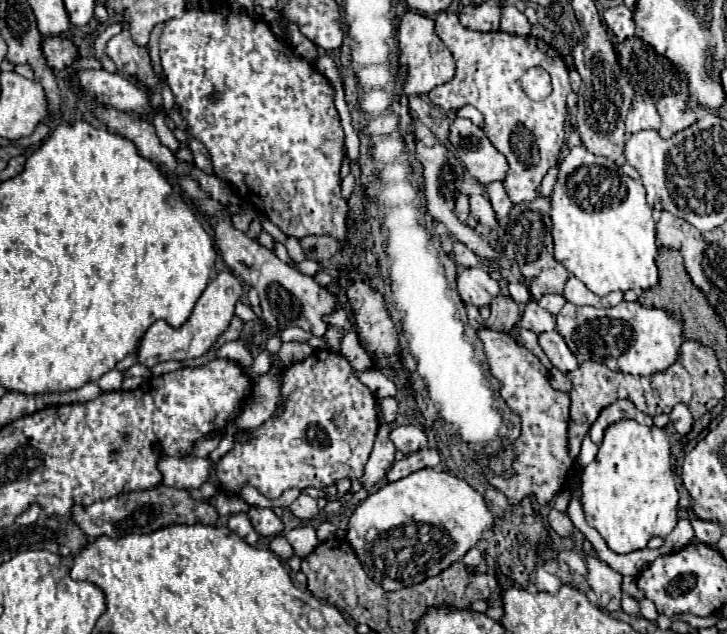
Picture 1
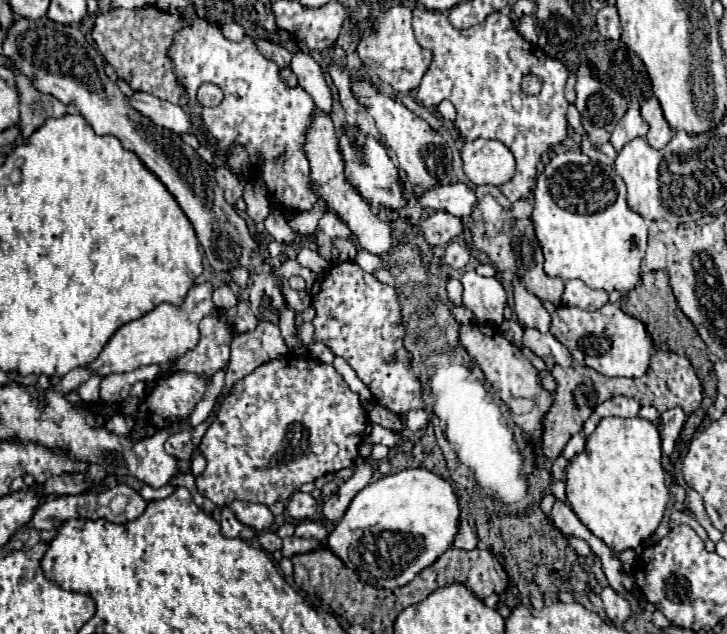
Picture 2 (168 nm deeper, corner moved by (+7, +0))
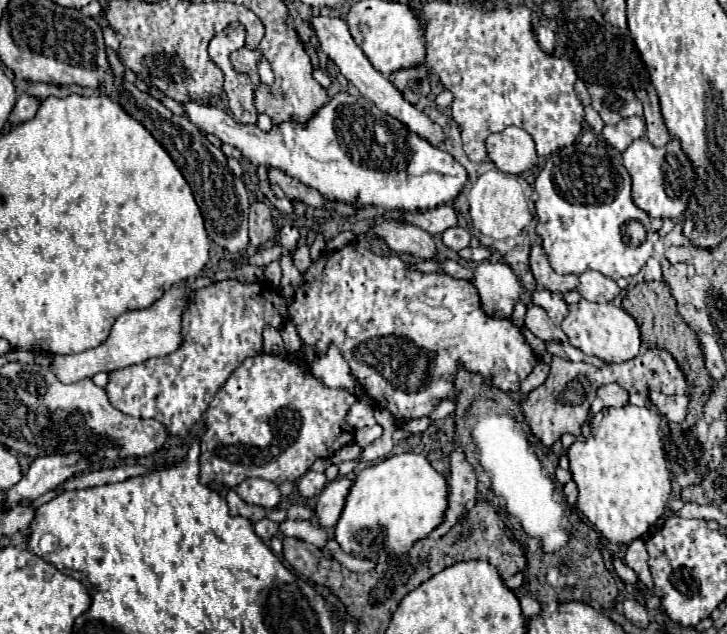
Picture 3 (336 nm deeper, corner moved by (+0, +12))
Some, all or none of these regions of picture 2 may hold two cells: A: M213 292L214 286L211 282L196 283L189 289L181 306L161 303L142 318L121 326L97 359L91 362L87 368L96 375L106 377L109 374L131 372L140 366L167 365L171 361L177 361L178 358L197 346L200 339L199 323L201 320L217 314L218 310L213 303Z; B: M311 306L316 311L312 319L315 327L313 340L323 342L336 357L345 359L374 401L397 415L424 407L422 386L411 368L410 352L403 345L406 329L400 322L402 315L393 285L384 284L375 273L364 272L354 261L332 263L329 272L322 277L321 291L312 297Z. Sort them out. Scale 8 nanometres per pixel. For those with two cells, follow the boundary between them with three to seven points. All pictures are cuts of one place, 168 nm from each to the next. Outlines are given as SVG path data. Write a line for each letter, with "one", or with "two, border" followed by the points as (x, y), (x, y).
A: one
B: one

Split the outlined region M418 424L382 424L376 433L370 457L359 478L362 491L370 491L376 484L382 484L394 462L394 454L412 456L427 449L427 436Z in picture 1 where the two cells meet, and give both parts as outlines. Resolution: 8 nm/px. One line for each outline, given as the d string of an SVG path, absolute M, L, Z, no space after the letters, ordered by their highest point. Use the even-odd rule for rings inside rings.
M394 424L389 432L389 438L400 456L412 456L422 449L427 449L427 436L422 426L418 424Z
M382 424L376 433L370 457L364 466L364 473L359 478L362 491L370 491L376 484L382 484L389 468L394 462L394 454L398 456L396 447L389 438L393 425Z

